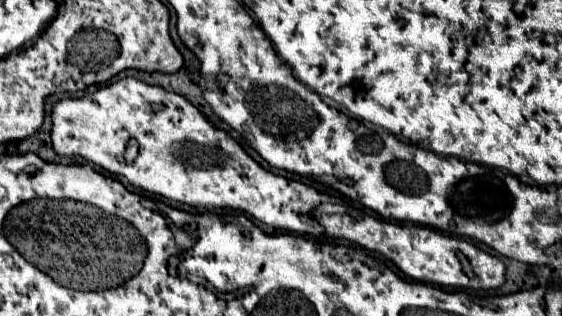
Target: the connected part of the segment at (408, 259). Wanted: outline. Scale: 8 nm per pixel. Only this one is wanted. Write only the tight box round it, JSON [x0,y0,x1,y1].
[51,78,505,288]

